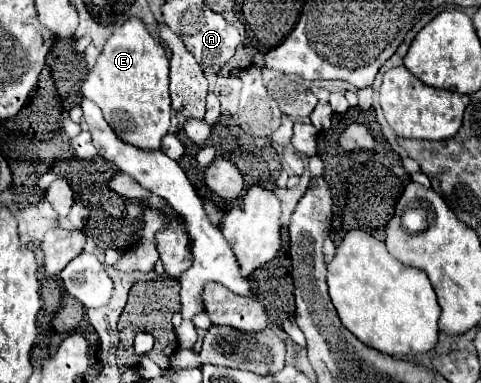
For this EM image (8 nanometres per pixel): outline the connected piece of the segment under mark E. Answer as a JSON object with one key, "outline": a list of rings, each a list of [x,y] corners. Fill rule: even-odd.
{"outline":[[[128,17],[108,37],[80,93],[102,109],[104,119],[122,141],[144,149],[160,149],[160,139],[168,133],[172,115],[168,71],[170,61],[164,45],[148,33],[140,17]]]}

